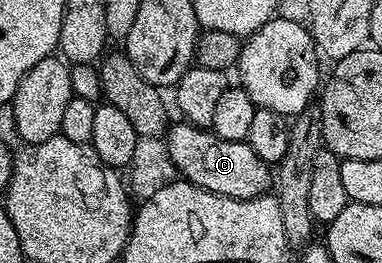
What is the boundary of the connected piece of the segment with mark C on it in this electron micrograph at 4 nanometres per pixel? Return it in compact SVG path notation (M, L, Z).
M183 120L177 123L177 126L176 123L169 125L166 145L176 173L183 181L193 182L198 188L238 200L258 198L269 193L270 183L274 178L273 171L269 163L264 162L262 156L254 152L254 148L250 148L248 142L222 140L211 129L192 126Z

